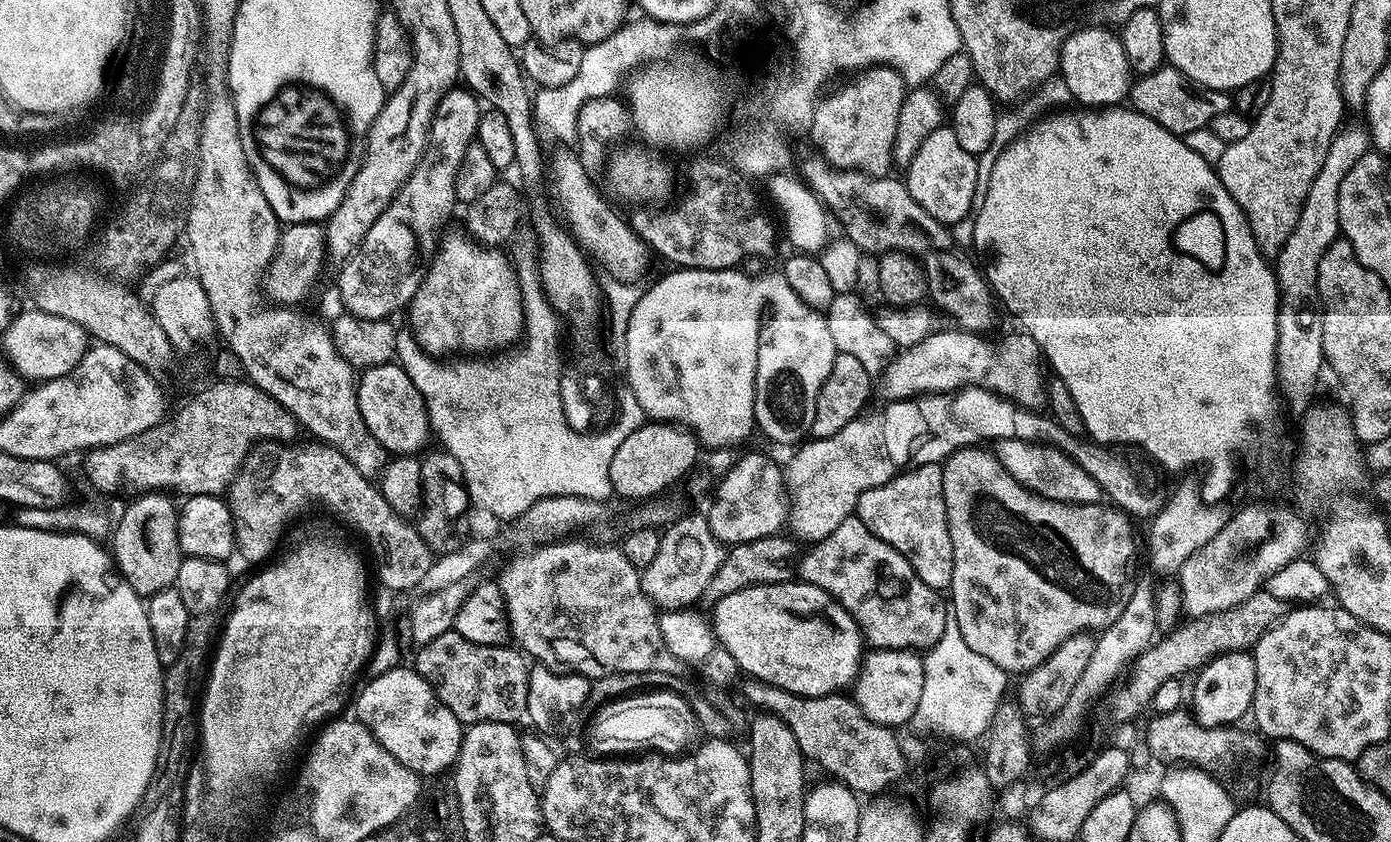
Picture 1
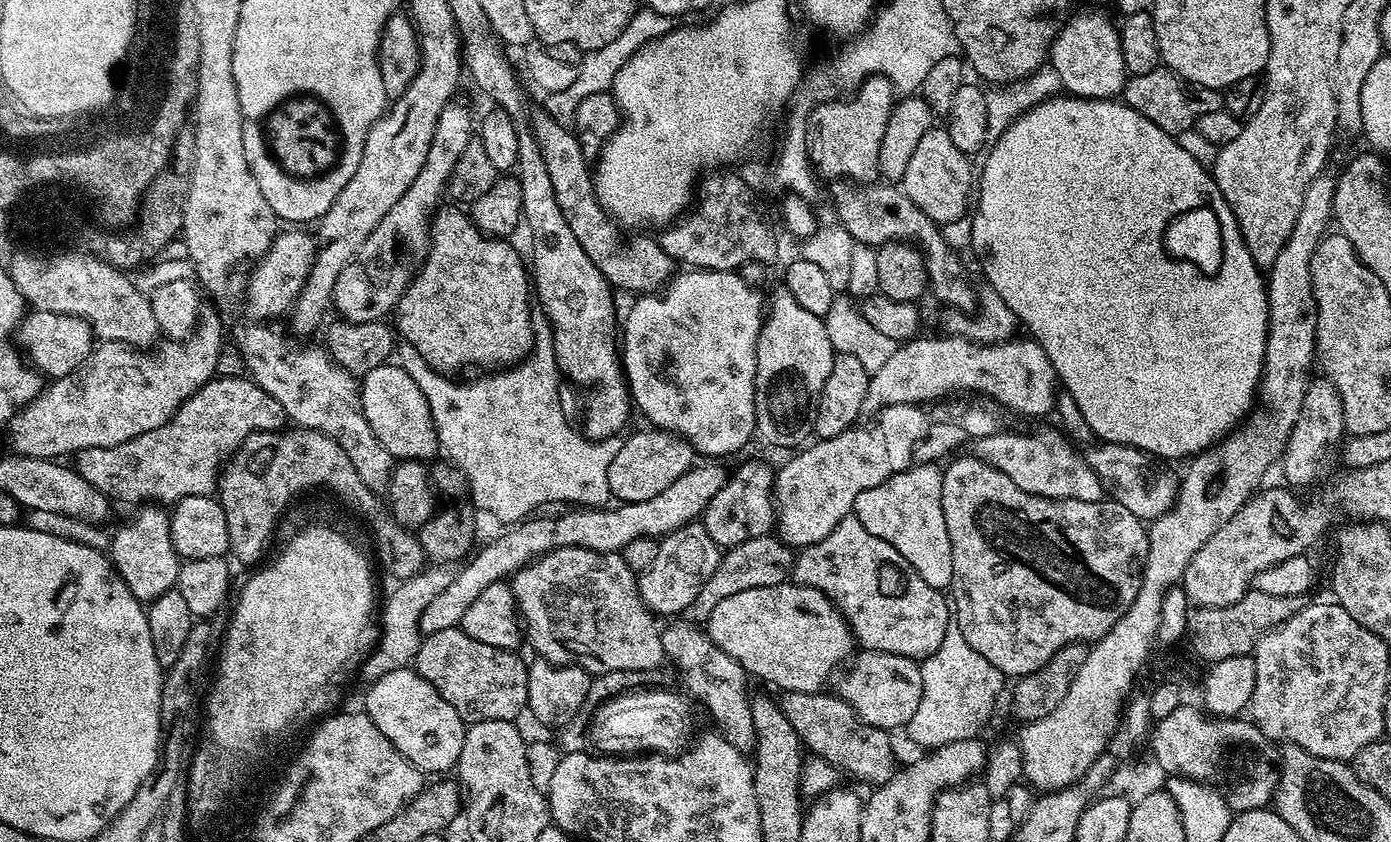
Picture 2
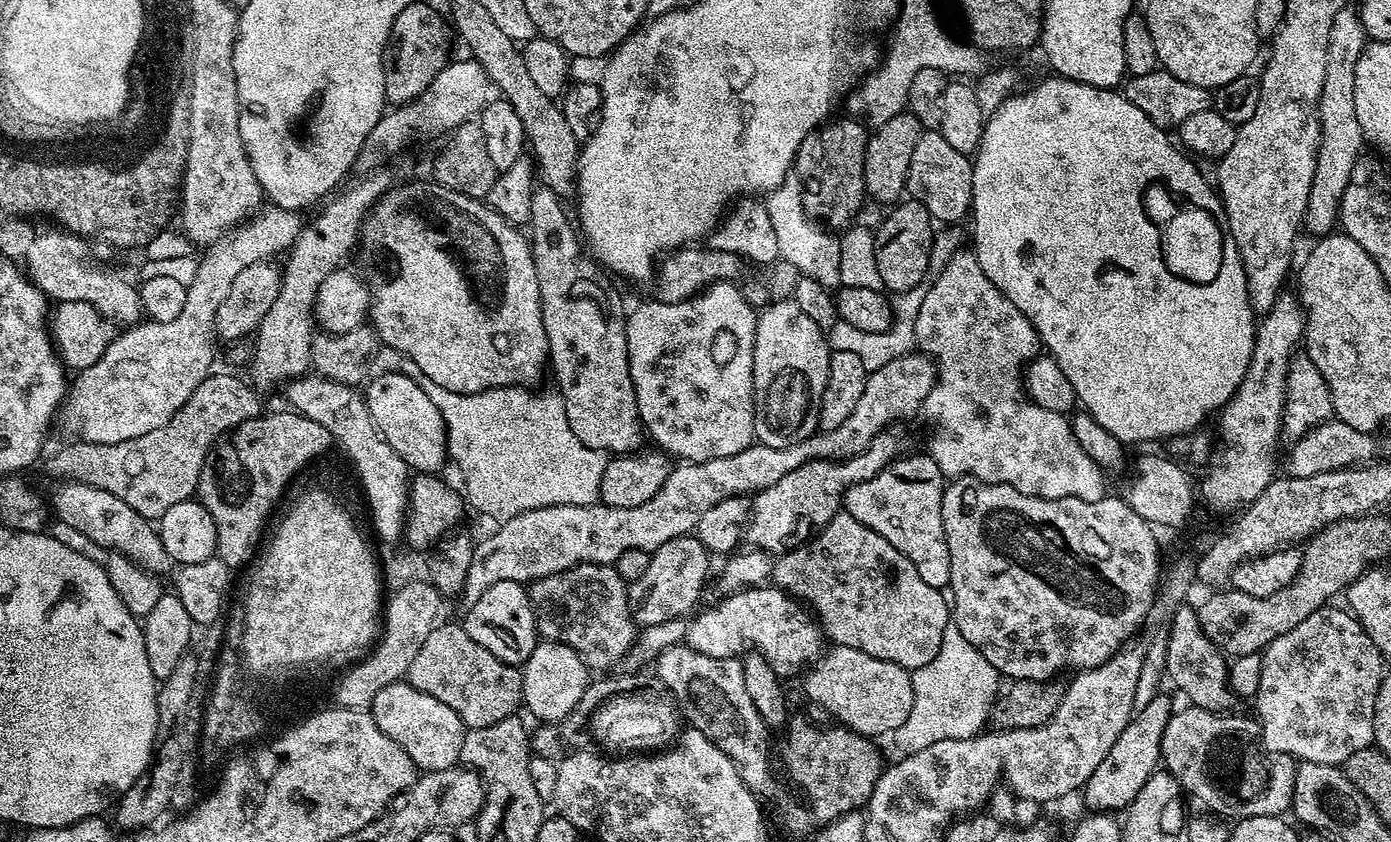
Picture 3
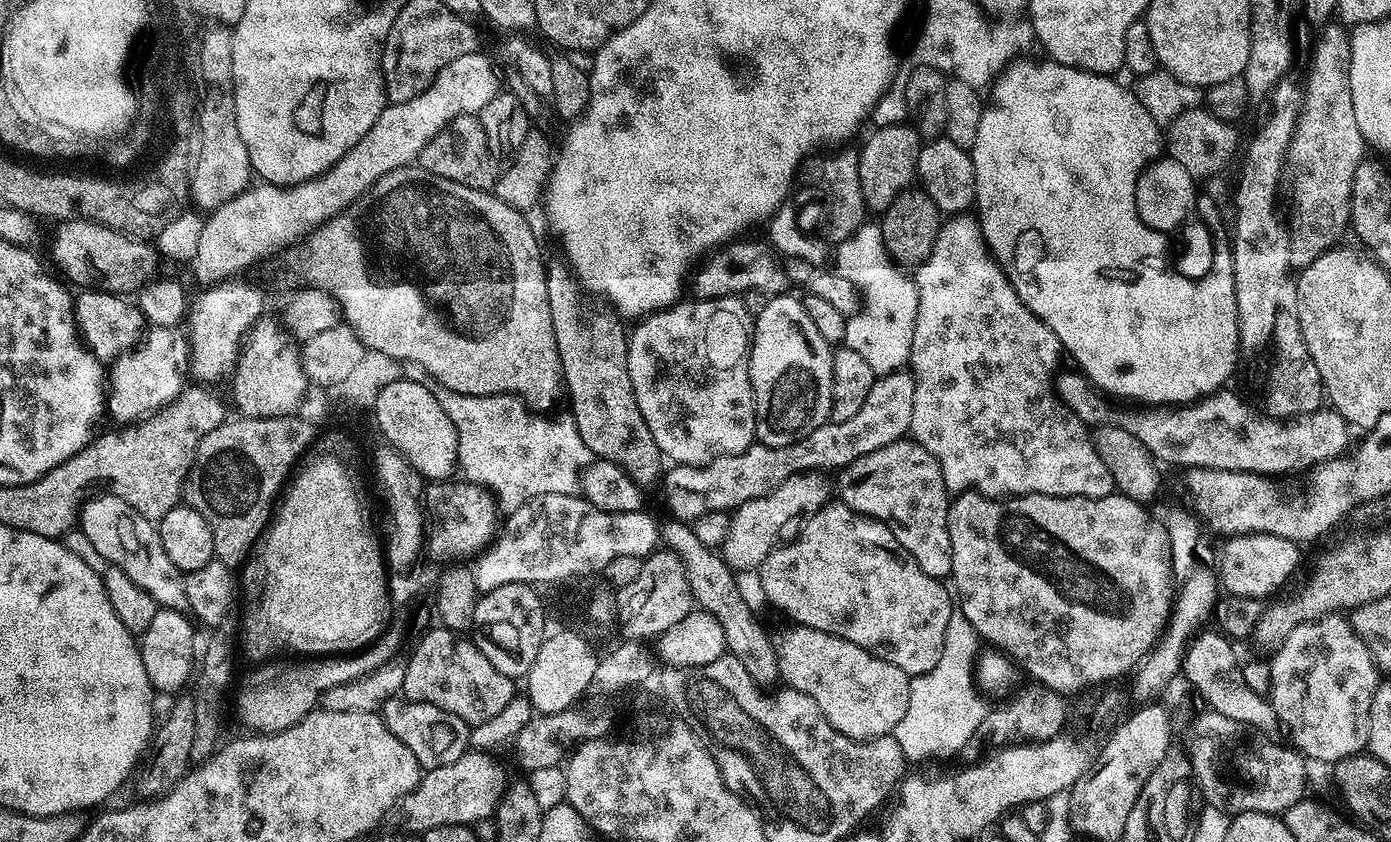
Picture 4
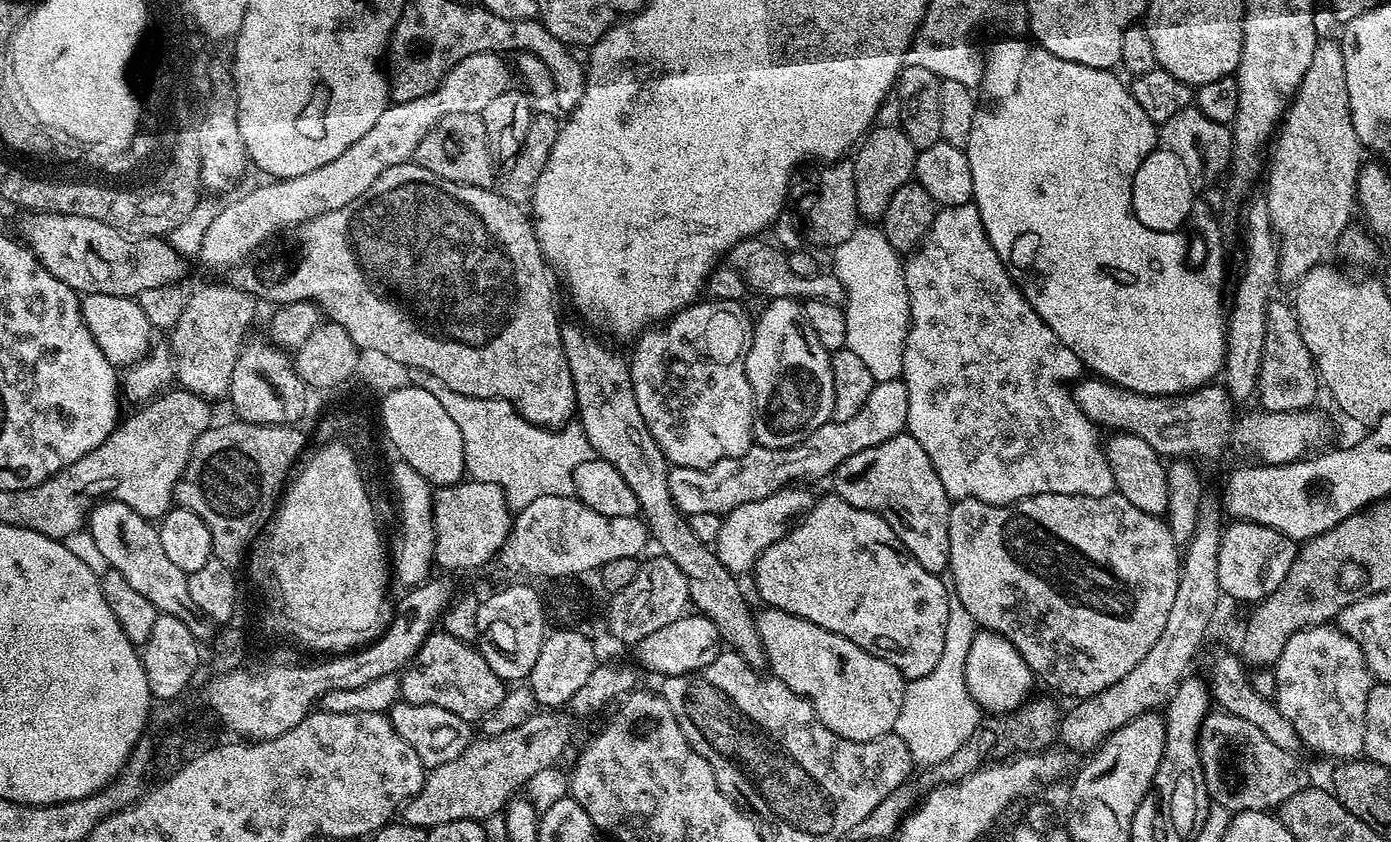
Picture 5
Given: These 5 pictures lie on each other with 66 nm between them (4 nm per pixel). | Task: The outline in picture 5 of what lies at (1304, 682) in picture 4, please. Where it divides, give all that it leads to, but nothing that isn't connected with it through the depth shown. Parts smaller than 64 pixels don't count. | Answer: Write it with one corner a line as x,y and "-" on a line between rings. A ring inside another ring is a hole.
1328,622
1316,624
1313,628
1303,628
1301,632
1294,634
1294,638
1290,638
1290,642
1286,642
1286,650
1282,650
1282,658
1278,658
1274,671
1274,703
1282,718
1287,718
1290,726
1294,726
1305,749
1321,752
1324,756
1337,756
1335,759
1340,762
1359,757
1363,753
1366,738
1366,698
1370,698
1374,677
1368,669
1360,644
1354,642
1354,638

